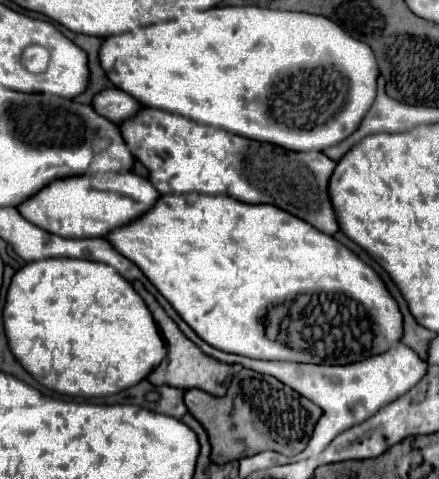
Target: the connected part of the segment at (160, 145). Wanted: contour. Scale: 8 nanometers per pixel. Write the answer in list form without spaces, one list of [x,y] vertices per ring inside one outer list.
[[[141,108],[135,116],[117,126],[131,154],[149,170],[151,182],[159,194],[225,194],[249,204],[273,204],[329,236],[339,230],[327,194],[335,162],[323,152],[285,150],[221,128],[203,126],[185,116],[157,108]]]

